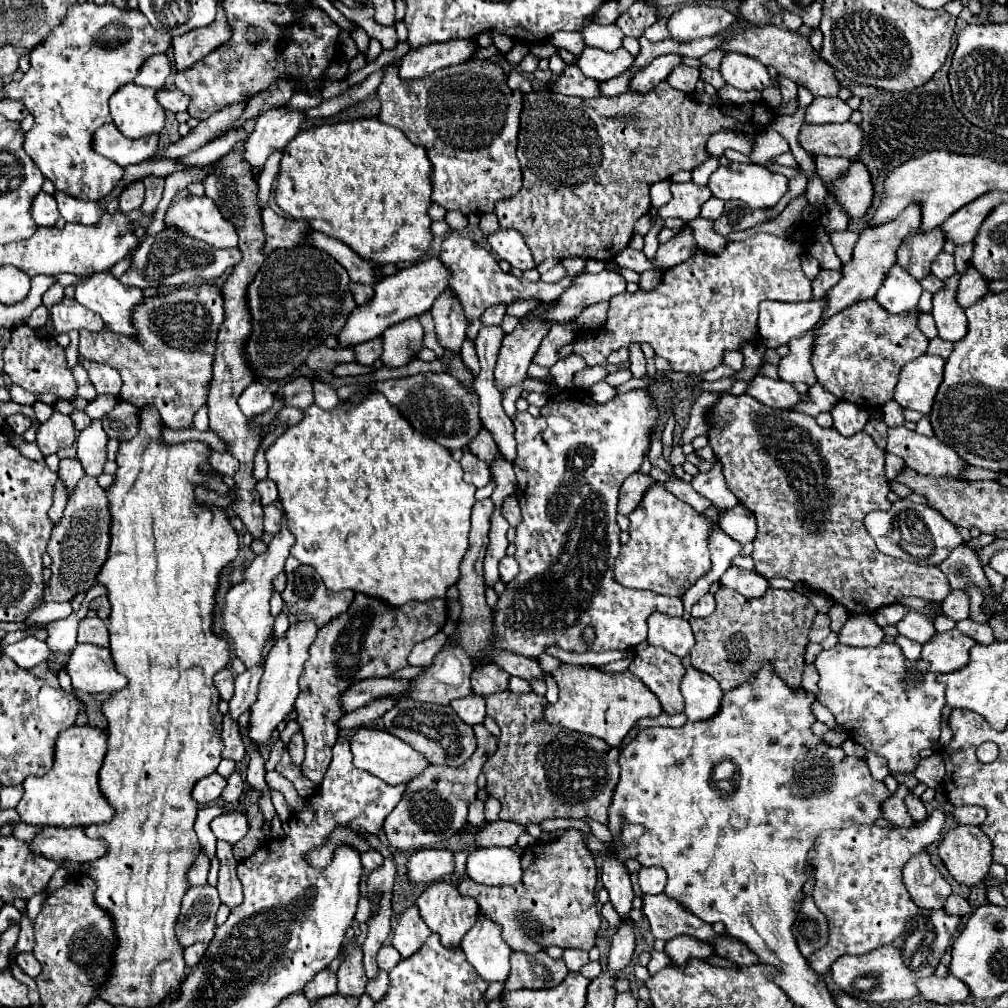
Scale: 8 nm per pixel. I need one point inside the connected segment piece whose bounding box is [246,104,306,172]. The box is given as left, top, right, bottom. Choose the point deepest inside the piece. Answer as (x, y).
(275, 127)

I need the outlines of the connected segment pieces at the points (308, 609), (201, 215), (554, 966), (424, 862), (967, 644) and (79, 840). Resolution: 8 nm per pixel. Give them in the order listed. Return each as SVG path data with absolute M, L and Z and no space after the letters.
M298 566L296 572L288 574L286 590L282 598L288 610L298 620L316 620L318 626L324 626L334 614L348 610L352 604L352 590L328 590L320 578L320 574L312 566Z
M184 196L172 202L164 216L166 226L176 226L192 238L204 240L214 248L234 248L238 236L234 226L222 218L208 196Z
M544 950L536 954L512 952L506 990L552 988L558 986L566 978L566 974L568 974L566 964L562 960L550 958Z
M424 848L410 856L406 864L406 878L412 886L430 884L454 870L454 856L448 850Z
M956 628L936 632L922 646L922 660L930 662L932 672L954 672L968 664L972 646L976 646L976 640Z
M48 826L42 834L30 842L32 852L46 854L46 858L54 858L56 862L94 862L102 858L108 850L108 842L102 838L88 838L82 826Z

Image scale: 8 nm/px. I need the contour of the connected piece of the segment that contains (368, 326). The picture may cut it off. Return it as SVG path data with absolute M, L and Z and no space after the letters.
M438 256L420 260L408 268L402 268L394 276L384 278L382 282L378 282L378 286L374 286L372 302L368 302L368 306L356 308L356 314L352 314L352 318L348 318L348 322L344 326L344 334L340 334L340 338L338 338L340 344L350 346L350 344L368 342L368 340L380 336L386 328L428 312L432 308L432 302L436 300L436 296L440 296L448 288L450 278L452 278L452 272Z

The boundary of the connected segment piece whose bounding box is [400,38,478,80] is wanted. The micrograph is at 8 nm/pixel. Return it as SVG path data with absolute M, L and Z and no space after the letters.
M446 40L434 42L432 46L420 46L420 50L410 50L400 60L400 78L426 78L436 70L462 64L470 60L478 44L474 40Z

